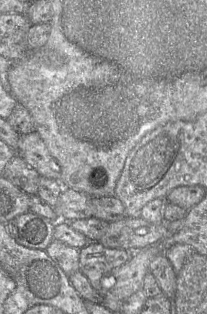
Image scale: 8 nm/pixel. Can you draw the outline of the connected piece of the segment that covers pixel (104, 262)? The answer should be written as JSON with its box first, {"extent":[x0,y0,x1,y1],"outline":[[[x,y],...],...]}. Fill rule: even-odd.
{"extent":[79,242,132,297],"outline":[[[89,242],[80,249],[79,264],[81,271],[92,287],[104,297],[106,290],[102,287],[102,277],[107,272],[125,264],[132,252],[124,249],[104,247],[100,242]]]}

